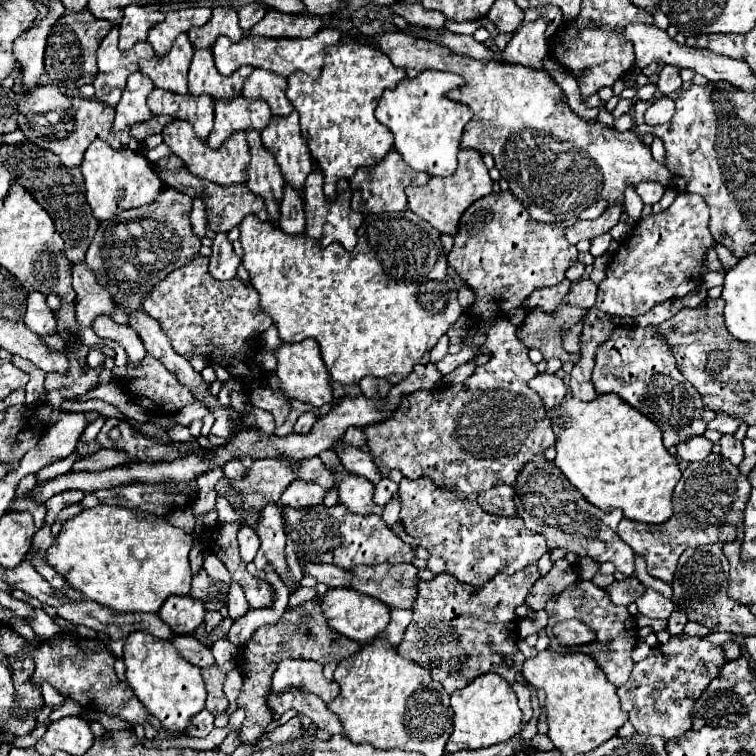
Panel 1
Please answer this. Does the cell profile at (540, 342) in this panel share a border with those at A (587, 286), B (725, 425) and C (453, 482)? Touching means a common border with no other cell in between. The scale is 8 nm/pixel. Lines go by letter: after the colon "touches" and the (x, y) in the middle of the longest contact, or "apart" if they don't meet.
A: touches (577, 306)
B: apart
C: touches (520, 339)

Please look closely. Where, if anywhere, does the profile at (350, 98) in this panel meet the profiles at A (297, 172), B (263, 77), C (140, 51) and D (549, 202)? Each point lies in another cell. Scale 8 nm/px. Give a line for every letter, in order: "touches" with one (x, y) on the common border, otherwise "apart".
A: touches (304, 138)
B: touches (287, 97)
C: apart
D: touches (388, 58)

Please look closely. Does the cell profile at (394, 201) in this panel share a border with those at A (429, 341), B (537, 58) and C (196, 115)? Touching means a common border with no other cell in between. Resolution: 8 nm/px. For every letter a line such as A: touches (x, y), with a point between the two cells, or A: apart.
A: touches (386, 211)
B: apart
C: apart

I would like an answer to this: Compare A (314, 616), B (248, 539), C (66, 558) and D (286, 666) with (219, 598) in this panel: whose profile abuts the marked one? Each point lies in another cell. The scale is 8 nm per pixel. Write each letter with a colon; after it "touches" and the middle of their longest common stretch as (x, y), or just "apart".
A: apart
B: apart
C: touches (191, 584)
D: apart

